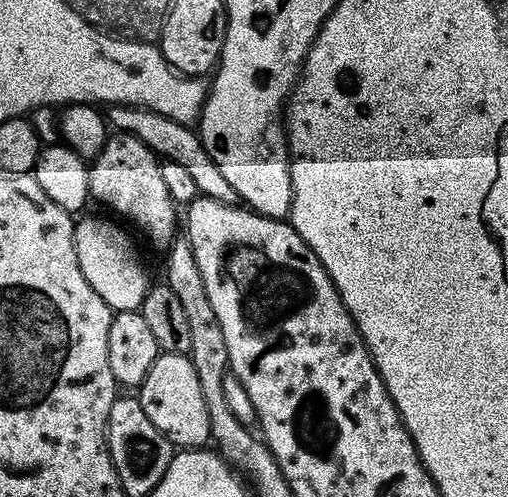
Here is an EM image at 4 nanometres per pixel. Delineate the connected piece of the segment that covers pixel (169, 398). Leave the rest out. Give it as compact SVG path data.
M160 353L156 361L152 361L152 369L148 369L148 377L144 377L141 387L137 388L136 397L148 421L152 421L175 448L202 449L211 442L208 405L189 354Z

